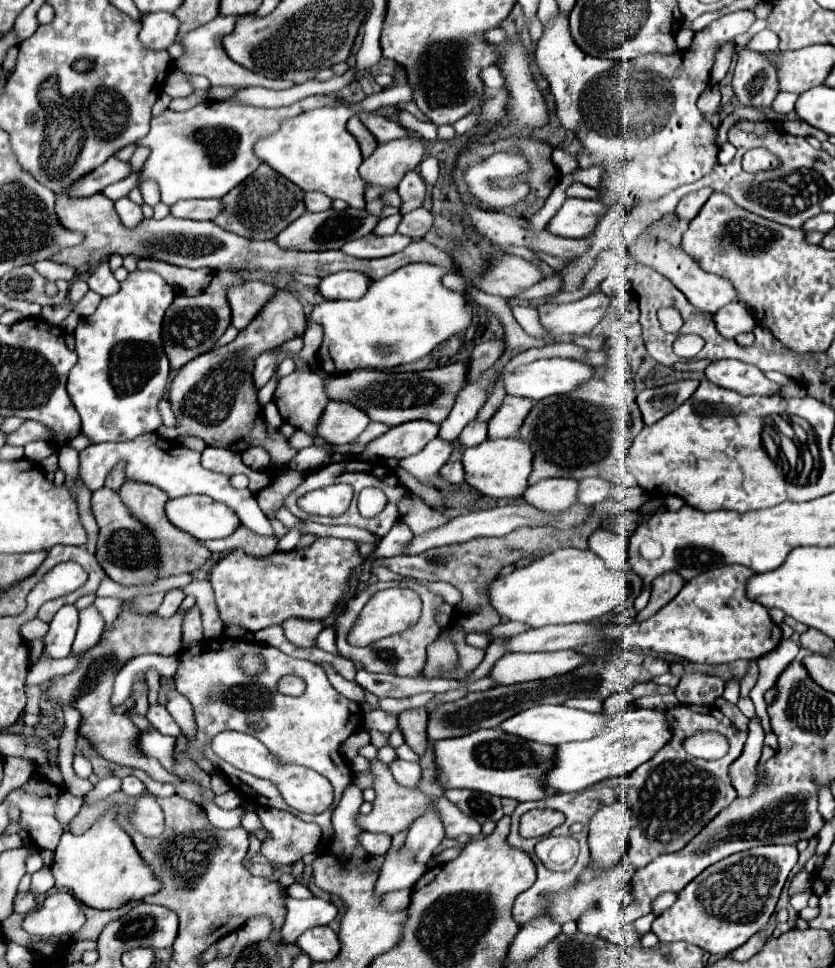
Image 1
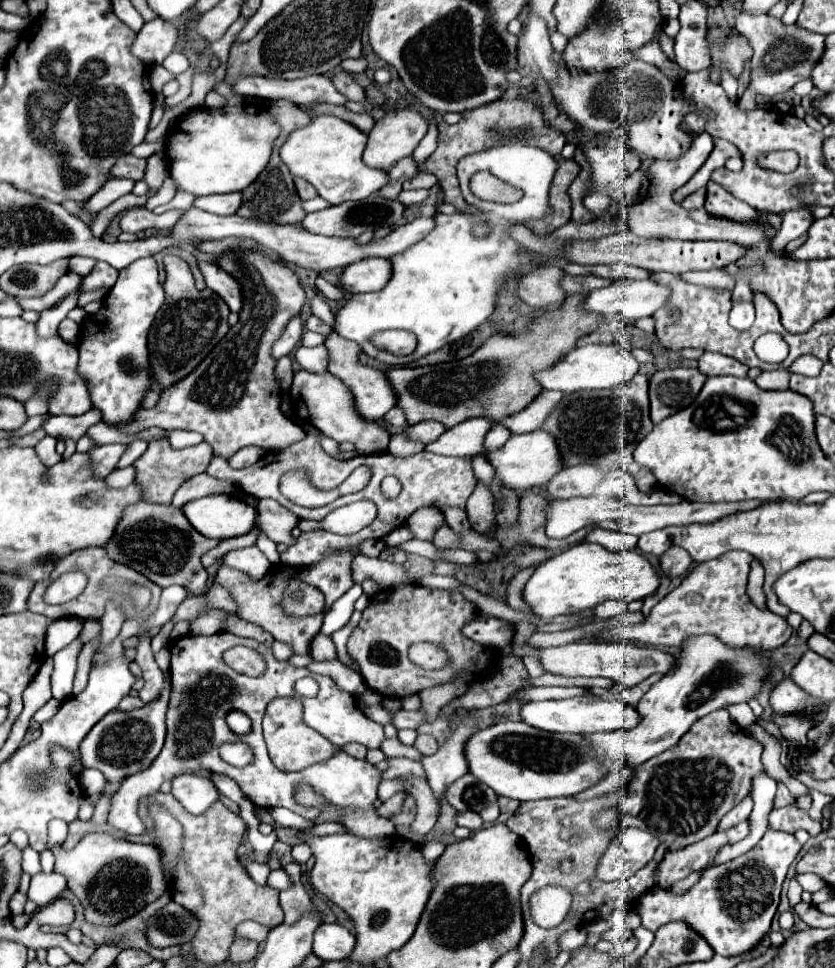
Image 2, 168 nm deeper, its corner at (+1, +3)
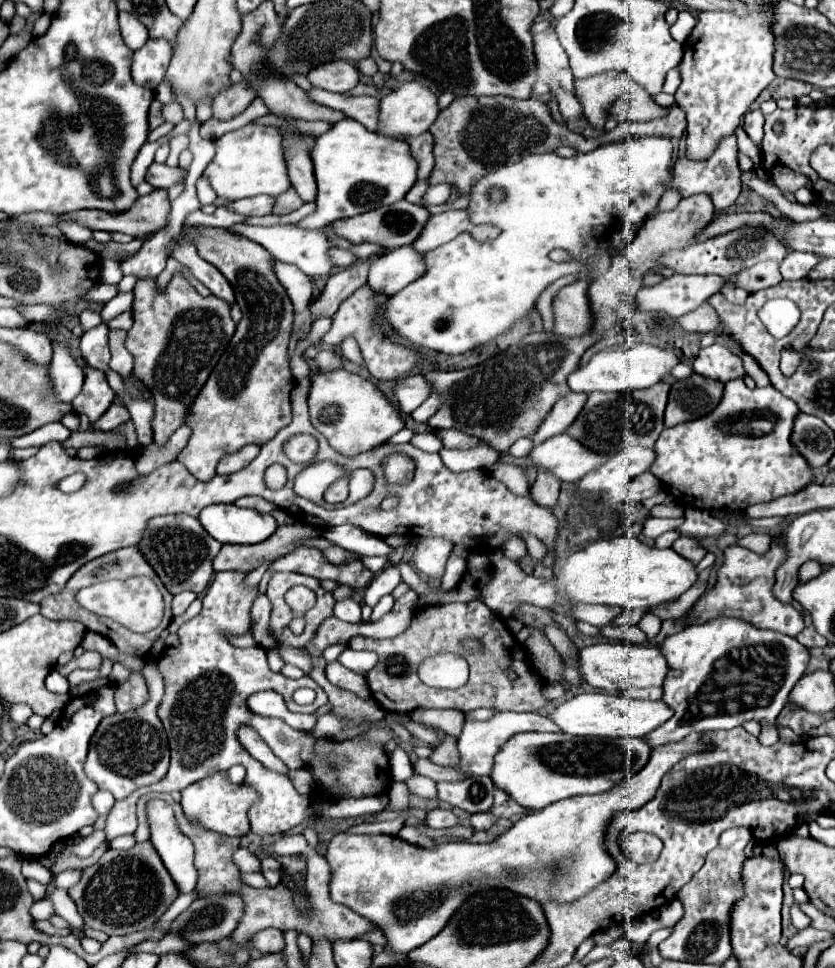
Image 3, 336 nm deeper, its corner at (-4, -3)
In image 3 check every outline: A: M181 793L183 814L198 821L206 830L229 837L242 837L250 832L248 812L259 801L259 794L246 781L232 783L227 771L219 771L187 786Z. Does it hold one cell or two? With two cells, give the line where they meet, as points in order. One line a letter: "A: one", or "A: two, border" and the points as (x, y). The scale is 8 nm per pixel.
A: one

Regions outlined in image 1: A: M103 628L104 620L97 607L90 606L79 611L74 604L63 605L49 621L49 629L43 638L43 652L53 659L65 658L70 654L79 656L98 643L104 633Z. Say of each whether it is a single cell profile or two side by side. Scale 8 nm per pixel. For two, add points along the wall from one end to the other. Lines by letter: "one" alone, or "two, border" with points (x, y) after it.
A: two, border (79, 611), (78, 626), (70, 647), (71, 653)

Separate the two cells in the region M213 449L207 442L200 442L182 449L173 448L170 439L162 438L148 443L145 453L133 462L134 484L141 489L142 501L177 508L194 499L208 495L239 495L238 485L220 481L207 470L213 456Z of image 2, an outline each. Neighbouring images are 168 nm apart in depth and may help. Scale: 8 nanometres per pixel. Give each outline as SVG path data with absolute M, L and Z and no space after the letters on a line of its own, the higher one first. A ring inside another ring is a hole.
M170 439L152 440L148 443L145 453L133 462L134 484L141 489L142 501L165 506L172 505L173 495L185 480L208 471L207 466L213 454L210 444L204 441L190 447L176 449L171 446Z
M211 472L201 473L188 478L173 495L172 505L177 508L194 499L208 495L239 495L238 485L230 481L220 481Z

